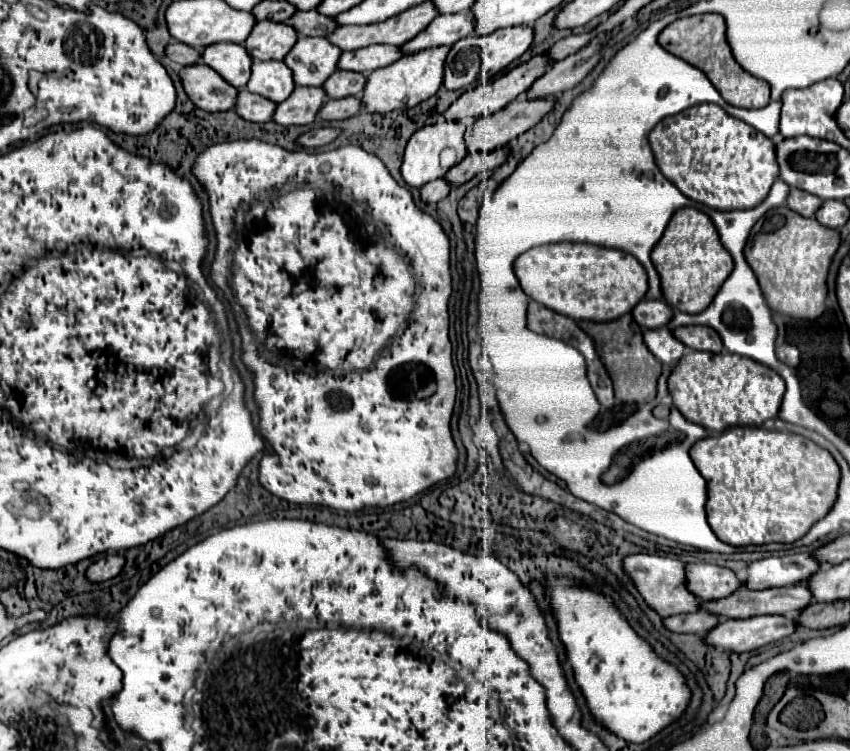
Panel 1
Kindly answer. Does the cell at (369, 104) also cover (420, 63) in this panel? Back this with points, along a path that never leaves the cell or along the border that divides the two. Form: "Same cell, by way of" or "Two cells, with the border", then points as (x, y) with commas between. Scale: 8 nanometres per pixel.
Same cell, by way of (390, 87), (396, 70)

